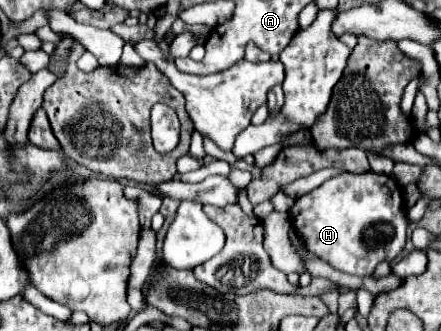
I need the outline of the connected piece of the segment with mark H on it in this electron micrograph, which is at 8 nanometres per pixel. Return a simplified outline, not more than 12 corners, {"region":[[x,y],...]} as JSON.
{"region":[[339,173],[289,209],[307,249],[367,277],[407,239],[399,183]]}

